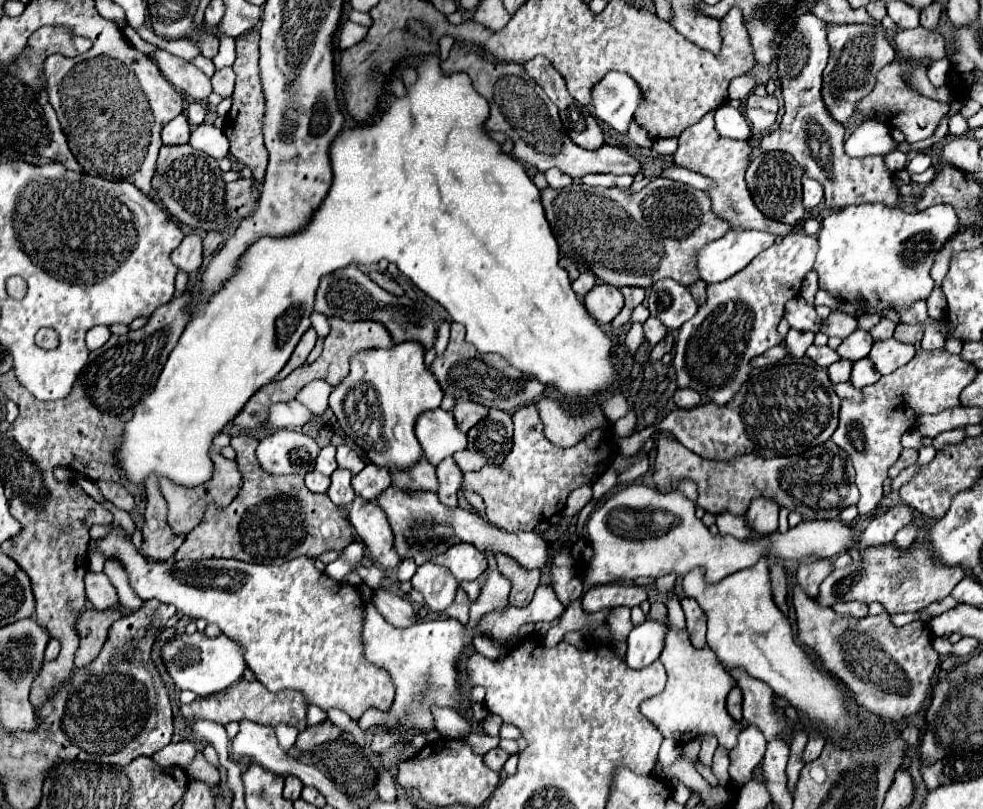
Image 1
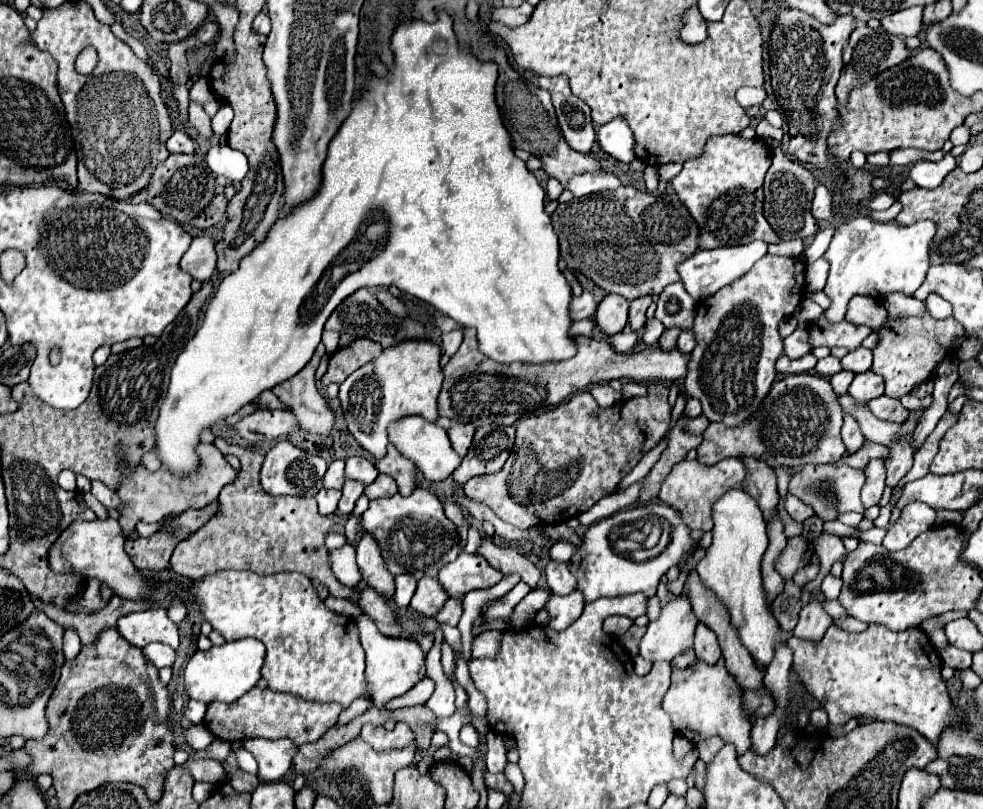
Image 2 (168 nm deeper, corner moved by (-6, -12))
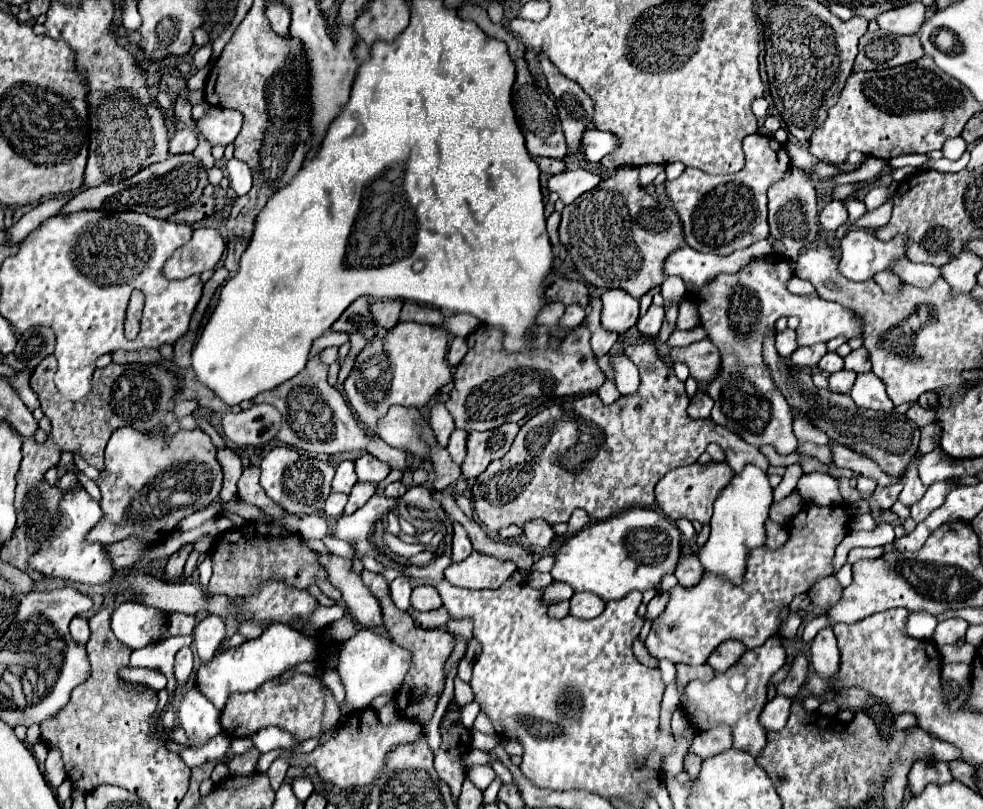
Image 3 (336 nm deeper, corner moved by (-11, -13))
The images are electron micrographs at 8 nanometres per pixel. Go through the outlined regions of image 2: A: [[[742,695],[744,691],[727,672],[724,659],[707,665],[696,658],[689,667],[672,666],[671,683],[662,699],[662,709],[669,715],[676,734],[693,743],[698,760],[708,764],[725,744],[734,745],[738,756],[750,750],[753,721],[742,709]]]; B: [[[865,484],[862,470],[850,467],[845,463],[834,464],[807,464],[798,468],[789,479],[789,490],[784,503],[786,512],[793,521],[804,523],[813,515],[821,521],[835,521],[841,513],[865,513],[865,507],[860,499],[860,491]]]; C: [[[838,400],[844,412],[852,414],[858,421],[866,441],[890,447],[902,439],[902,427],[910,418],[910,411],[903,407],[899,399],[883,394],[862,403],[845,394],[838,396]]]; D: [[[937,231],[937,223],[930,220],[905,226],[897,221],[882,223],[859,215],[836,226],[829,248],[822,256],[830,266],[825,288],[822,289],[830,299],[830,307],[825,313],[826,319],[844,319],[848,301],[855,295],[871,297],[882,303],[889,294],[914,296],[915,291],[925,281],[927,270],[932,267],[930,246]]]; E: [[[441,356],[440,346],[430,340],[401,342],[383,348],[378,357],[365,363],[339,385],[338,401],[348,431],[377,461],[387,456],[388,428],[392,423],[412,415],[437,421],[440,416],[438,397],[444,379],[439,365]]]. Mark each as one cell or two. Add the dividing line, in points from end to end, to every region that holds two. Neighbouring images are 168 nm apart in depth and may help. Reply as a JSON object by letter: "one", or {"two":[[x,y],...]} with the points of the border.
{"A":{"two":[[726,743],[715,735],[705,738],[694,746]]},"B":{"two":[[789,494],[793,494],[807,504],[814,514]]},"C":{"two":[[863,403],[877,417],[903,424]]},"D":"one","E":"one"}

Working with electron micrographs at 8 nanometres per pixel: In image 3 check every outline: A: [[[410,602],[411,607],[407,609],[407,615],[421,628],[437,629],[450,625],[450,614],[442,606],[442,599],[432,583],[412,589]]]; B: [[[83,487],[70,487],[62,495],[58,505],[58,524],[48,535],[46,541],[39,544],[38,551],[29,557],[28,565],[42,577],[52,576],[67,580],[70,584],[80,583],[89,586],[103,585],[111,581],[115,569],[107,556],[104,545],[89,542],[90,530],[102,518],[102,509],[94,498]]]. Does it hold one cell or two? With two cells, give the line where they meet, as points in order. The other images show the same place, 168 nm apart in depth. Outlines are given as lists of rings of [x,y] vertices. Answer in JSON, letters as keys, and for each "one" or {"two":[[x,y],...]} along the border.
{"A":{"two":[[411,607],[419,611],[441,607]]},"B":"one"}

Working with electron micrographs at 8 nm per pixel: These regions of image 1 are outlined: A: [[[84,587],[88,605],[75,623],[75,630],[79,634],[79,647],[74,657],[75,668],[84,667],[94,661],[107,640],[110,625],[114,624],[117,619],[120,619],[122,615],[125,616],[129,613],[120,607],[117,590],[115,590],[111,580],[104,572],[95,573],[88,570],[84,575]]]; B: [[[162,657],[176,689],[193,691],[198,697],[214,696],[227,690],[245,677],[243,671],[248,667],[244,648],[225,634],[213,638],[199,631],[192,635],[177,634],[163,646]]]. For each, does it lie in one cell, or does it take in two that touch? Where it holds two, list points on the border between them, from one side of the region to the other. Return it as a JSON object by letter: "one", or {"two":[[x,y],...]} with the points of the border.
{"A":{"two":[[88,605],[98,609],[115,607],[122,614]]},"B":"one"}

